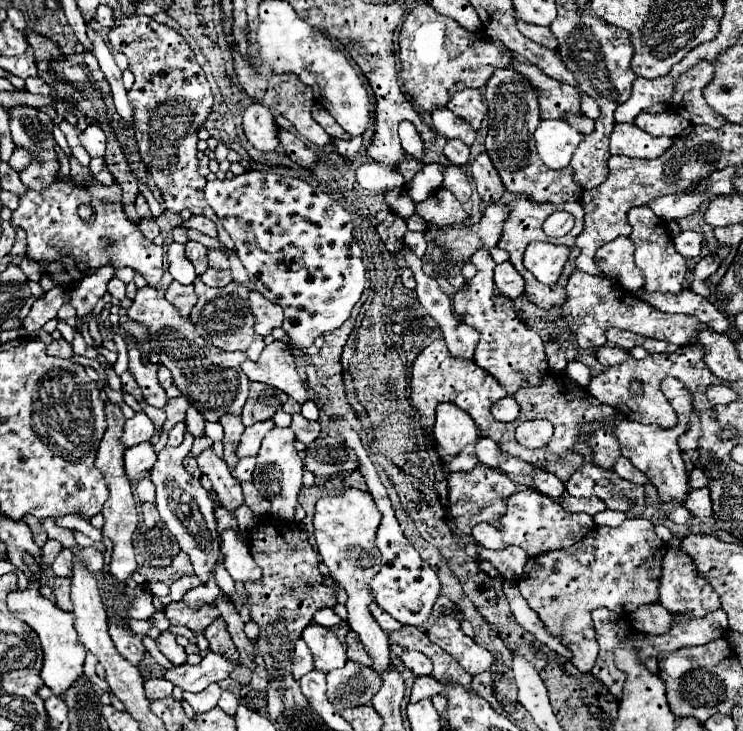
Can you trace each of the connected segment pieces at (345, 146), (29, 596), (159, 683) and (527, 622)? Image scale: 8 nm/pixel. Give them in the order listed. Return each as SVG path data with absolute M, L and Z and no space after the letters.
M361 136L353 137L351 141L337 141L337 139L333 139L333 143L335 143L335 149L337 149L339 155L343 155L345 159L353 159L361 151L363 139L361 139Z
M31 553L23 555L23 563L29 567L31 577L29 577L29 585L27 589L13 589L11 593L7 593L7 607L11 609L11 613L29 623L33 627L33 631L39 635L41 639L41 647L43 647L43 669L41 669L41 679L47 687L51 687L51 691L55 695L61 695L67 687L73 685L73 681L77 677L83 675L83 661L87 655L85 645L79 641L79 635L75 631L73 625L73 613L63 611L55 605L55 601L47 599L41 595L41 585L39 585L39 565L35 563L35 559L31 557Z
M157 677L157 679L149 679L145 683L145 695L147 699L163 699L163 697L169 697L173 691L173 685L171 681L167 681L165 677Z
M503 581L503 591L505 597L509 601L511 613L515 617L515 621L527 629L529 633L533 633L541 643L545 643L549 649L553 649L555 653L563 655L565 659L571 659L571 651L559 641L559 637L551 637L551 633L547 633L547 627L543 627L543 621L539 621L539 615L527 605L527 601L523 599L523 595L517 589L515 581Z

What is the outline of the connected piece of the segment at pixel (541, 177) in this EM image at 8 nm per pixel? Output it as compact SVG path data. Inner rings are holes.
M495 69L485 85L485 101L489 107L487 121L489 131L485 139L487 155L491 157L505 189L513 195L527 197L533 203L567 203L581 201L581 187L573 181L571 169L547 169L539 161L533 131L537 129L539 117L539 91L515 69Z

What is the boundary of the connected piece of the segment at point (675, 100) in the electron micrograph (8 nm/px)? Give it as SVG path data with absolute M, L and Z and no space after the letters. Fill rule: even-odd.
M697 61L695 67L687 69L675 79L671 105L679 115L683 115L693 125L725 125L725 119L719 113L715 113L701 95L703 87L707 85L707 81L711 81L711 77L713 65L709 61Z

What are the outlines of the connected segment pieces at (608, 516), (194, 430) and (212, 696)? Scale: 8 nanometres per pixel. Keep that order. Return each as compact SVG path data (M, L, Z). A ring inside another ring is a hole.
M605 509L605 511L597 513L593 519L597 521L597 525L609 525L609 527L617 527L617 525L619 525L619 523L625 519L625 513Z
M189 405L189 409L187 409L185 423L187 423L187 431L193 437L205 437L205 419L193 405Z
M211 683L211 685L207 685L207 689L203 689L199 693L187 693L183 697L193 707L195 713L205 713L217 705L217 701L221 697L221 687L217 683Z

